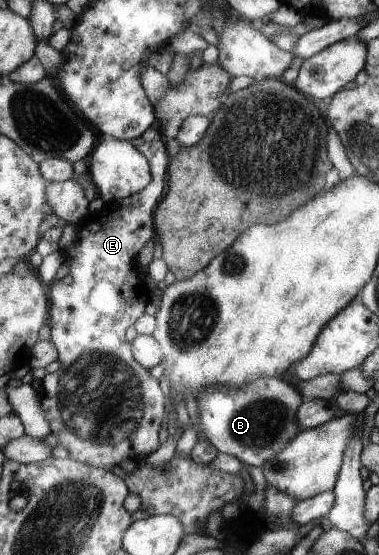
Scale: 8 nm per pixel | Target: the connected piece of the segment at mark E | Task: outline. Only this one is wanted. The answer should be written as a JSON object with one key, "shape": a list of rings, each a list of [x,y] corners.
{"shape":[[[140,136],[130,141],[150,163],[150,173],[153,175],[151,184],[143,192],[131,195],[126,200],[106,203],[102,210],[74,225],[76,242],[69,251],[64,251],[64,263],[69,263],[68,273],[73,282],[69,285],[56,282],[50,292],[52,341],[59,347],[63,367],[44,379],[44,389],[40,393],[44,415],[51,423],[52,432],[61,438],[63,449],[70,452],[71,460],[107,472],[119,466],[123,459],[138,462],[142,460],[142,455],[149,456],[160,447],[159,429],[165,417],[165,395],[159,387],[159,380],[135,360],[134,347],[127,340],[126,331],[146,313],[151,301],[141,266],[135,257],[141,247],[153,239],[153,211],[165,193],[167,167],[170,166],[163,140],[162,137],[157,141],[145,141]]]}

